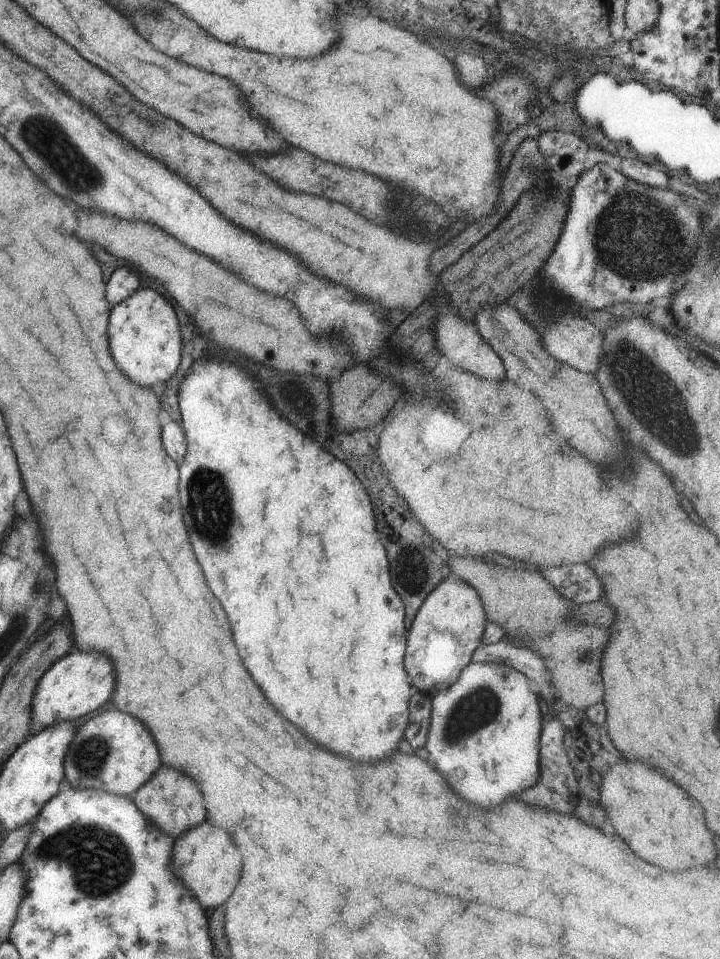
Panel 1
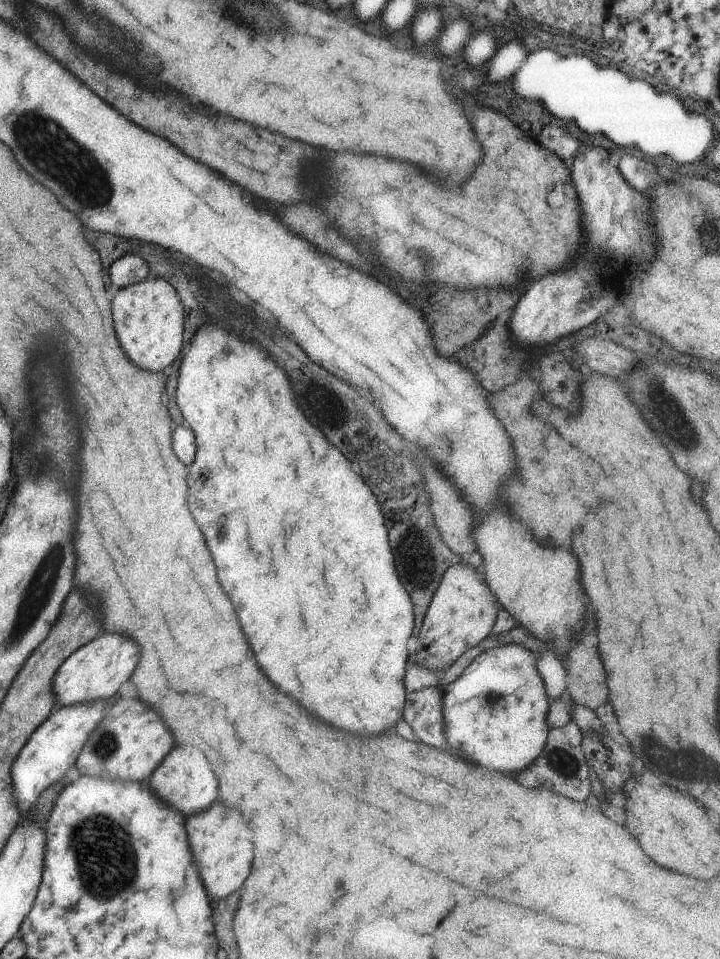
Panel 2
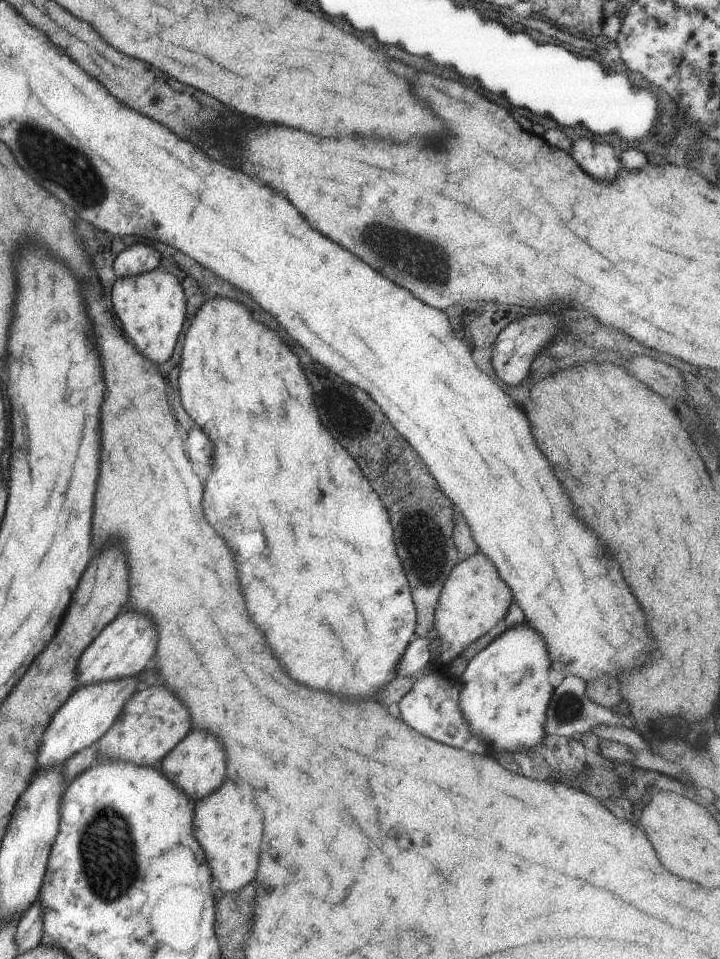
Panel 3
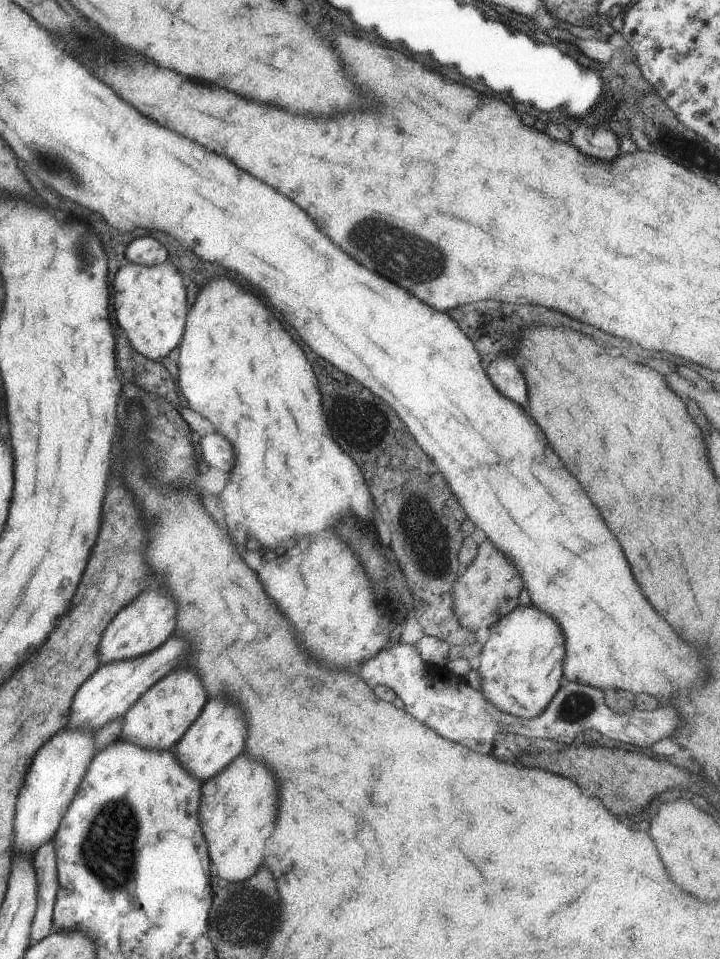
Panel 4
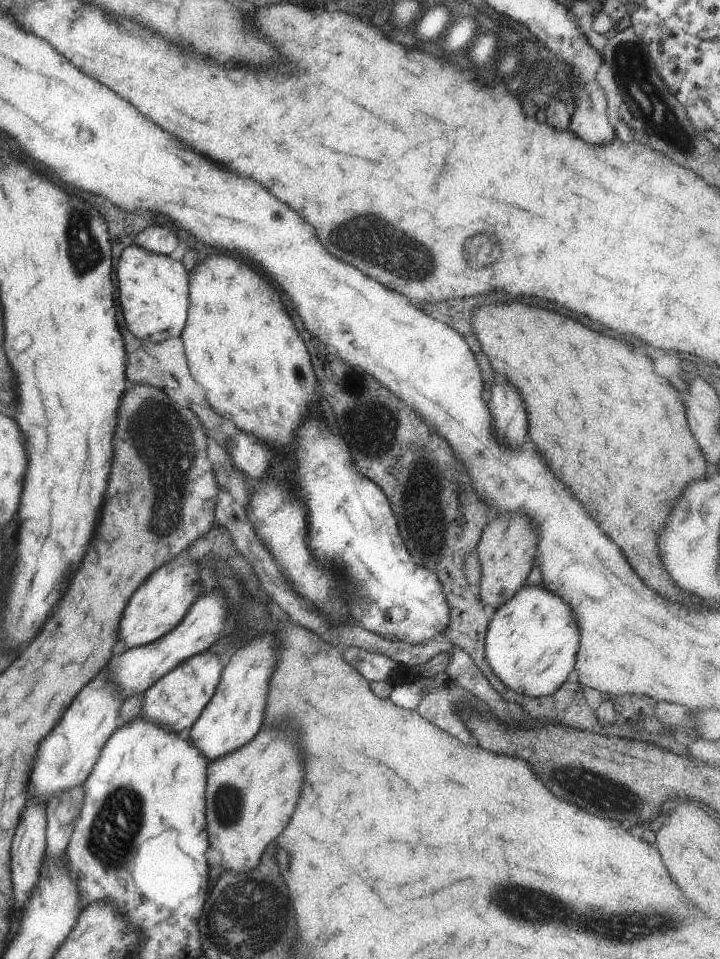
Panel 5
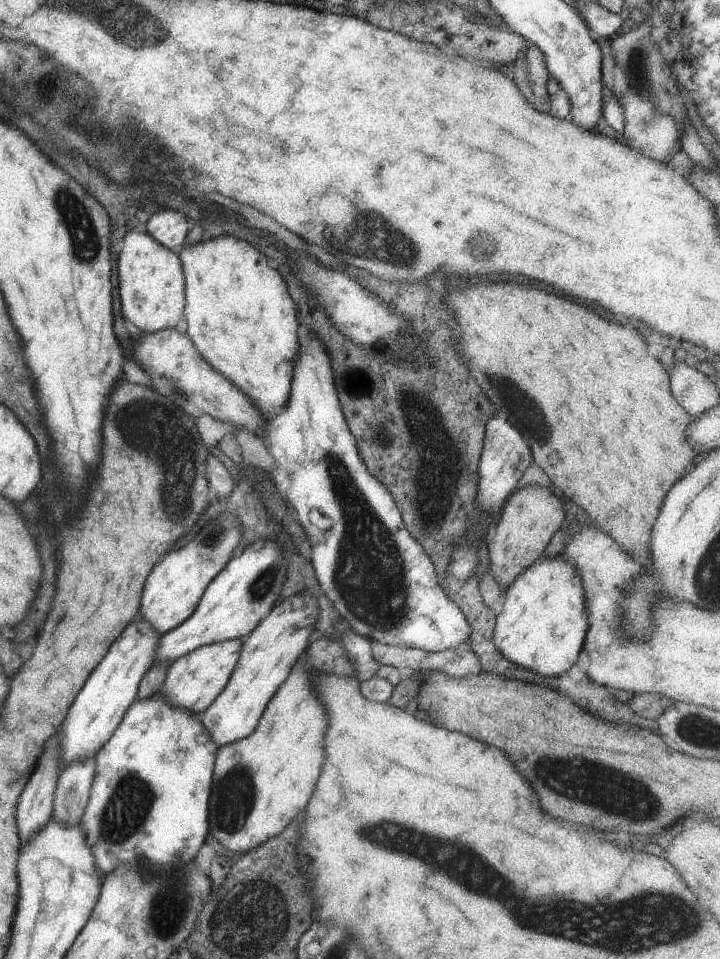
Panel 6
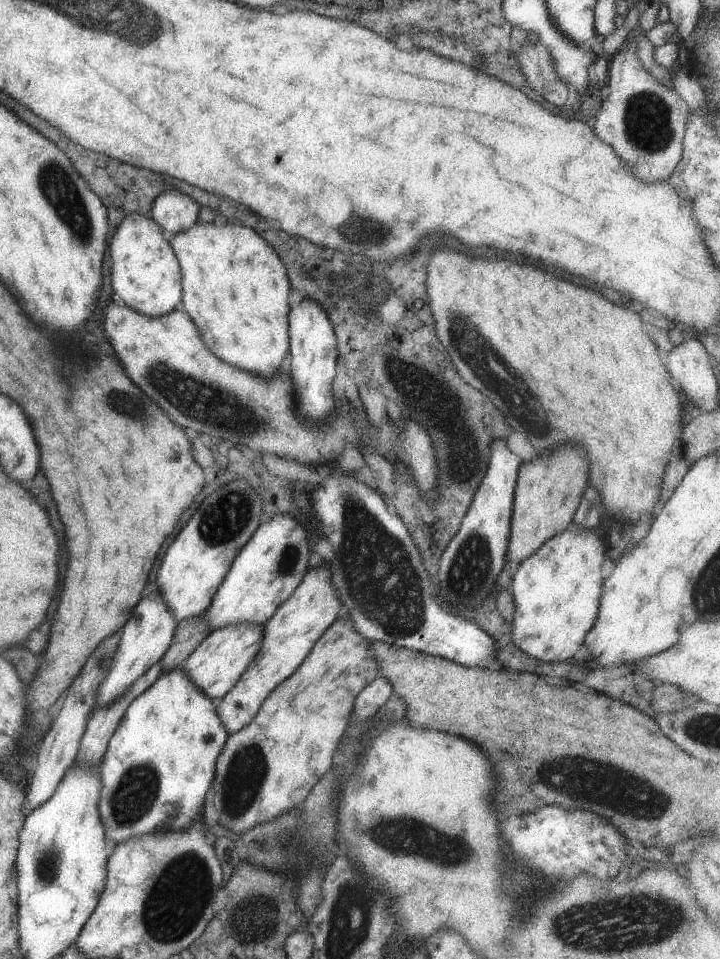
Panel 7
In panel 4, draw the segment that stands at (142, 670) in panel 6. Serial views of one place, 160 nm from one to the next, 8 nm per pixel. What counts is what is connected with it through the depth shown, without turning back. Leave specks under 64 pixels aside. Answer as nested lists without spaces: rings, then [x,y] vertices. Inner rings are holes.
[[[63,727],[63,730],[49,738],[49,742],[39,746],[29,772],[25,774],[25,782],[19,788],[10,848],[13,855],[29,855],[32,858],[42,842],[53,838],[61,817],[75,796],[75,791],[97,751],[93,743],[94,732],[91,729]]]

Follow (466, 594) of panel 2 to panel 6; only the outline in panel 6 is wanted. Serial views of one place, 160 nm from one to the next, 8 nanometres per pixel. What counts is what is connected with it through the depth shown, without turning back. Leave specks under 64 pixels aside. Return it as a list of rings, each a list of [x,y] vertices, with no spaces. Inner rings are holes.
[[[537,485],[514,490],[497,514],[498,518],[491,528],[486,545],[487,564],[497,586],[501,586],[504,591],[517,574],[527,570],[542,556],[553,534],[563,528],[566,522],[563,506],[551,492],[553,489]]]

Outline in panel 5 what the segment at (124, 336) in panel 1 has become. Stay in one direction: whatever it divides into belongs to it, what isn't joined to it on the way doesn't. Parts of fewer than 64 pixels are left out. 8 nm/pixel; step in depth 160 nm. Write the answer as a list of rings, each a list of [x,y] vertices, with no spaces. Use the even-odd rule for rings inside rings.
[[[132,242],[125,247],[117,264],[117,298],[122,310],[126,329],[141,342],[161,342],[162,340],[179,337],[186,323],[188,309],[188,273],[183,269],[181,261],[175,261],[169,255],[147,252]]]

